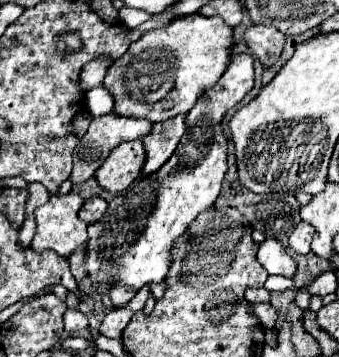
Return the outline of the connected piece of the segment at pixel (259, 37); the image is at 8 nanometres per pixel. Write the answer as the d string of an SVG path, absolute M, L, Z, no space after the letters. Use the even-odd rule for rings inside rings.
M251 25L243 33L243 41L249 47L249 53L257 57L263 63L263 67L271 67L281 55L281 49L285 45L285 35L277 33L277 29L273 27Z

